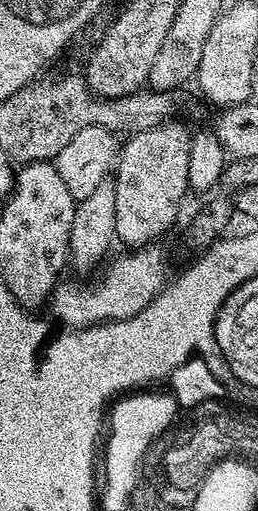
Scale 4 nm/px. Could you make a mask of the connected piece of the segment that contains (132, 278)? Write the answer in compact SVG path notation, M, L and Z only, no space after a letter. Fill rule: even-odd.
M159 246L123 250L120 256L114 256L110 257L109 263L98 273L99 280L93 281L92 284L64 279L55 285L49 309L51 308L52 314L63 323L64 329L94 328L97 324L112 320L133 318L133 314L141 314L141 310L145 310L149 302L153 302L155 295L167 287L167 256Z

